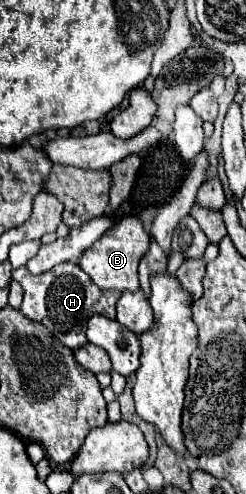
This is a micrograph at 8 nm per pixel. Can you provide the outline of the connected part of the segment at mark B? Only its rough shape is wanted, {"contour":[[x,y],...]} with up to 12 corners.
{"contour":[[124,217],[80,257],[102,289],[138,291],[150,245],[140,219]]}

